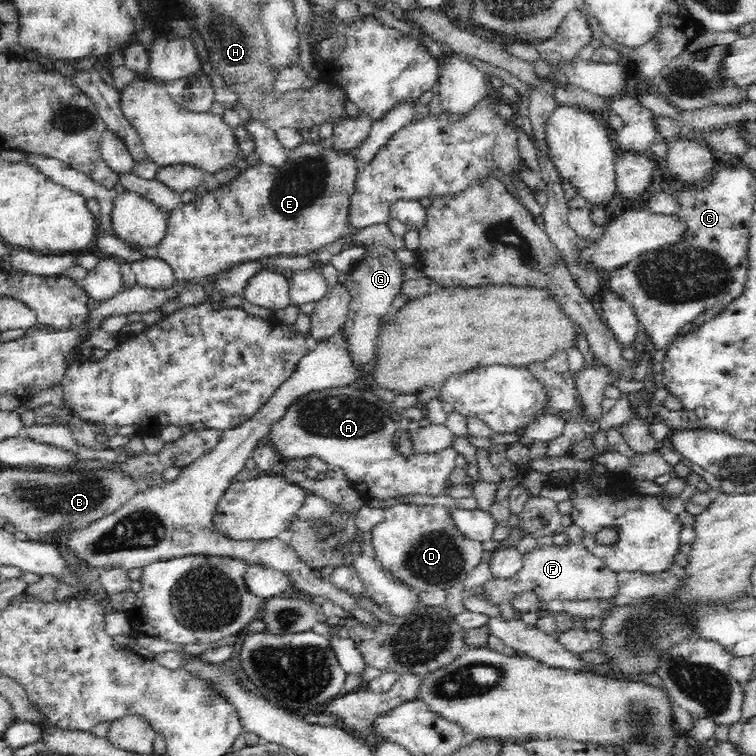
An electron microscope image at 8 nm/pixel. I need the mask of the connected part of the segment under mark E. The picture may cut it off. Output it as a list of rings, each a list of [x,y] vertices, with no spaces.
[[[320,139],[317,142],[306,140],[298,148],[288,151],[288,162],[286,162],[286,166],[283,169],[273,169],[263,162],[256,166],[248,166],[246,169],[241,170],[240,174],[230,180],[228,184],[221,185],[219,188],[215,188],[204,195],[196,194],[196,198],[189,203],[178,203],[169,214],[168,233],[164,237],[164,240],[156,246],[155,256],[172,265],[176,280],[183,282],[187,286],[187,290],[196,290],[198,293],[201,293],[203,286],[212,285],[212,282],[216,282],[219,274],[226,273],[240,263],[253,261],[254,259],[268,258],[269,256],[306,256],[310,252],[320,251],[326,244],[342,238],[350,238],[356,233],[356,231],[348,228],[347,218],[348,207],[350,206],[350,199],[355,189],[357,174],[358,168],[354,152],[350,152],[350,154],[335,154],[331,149],[331,141],[329,140]]]

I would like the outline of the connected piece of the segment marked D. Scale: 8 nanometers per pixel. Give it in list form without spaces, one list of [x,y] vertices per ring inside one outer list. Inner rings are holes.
[[[401,503],[384,509],[383,516],[384,520],[371,532],[375,559],[393,577],[417,592],[461,587],[484,558],[482,543],[460,532],[448,508]]]

